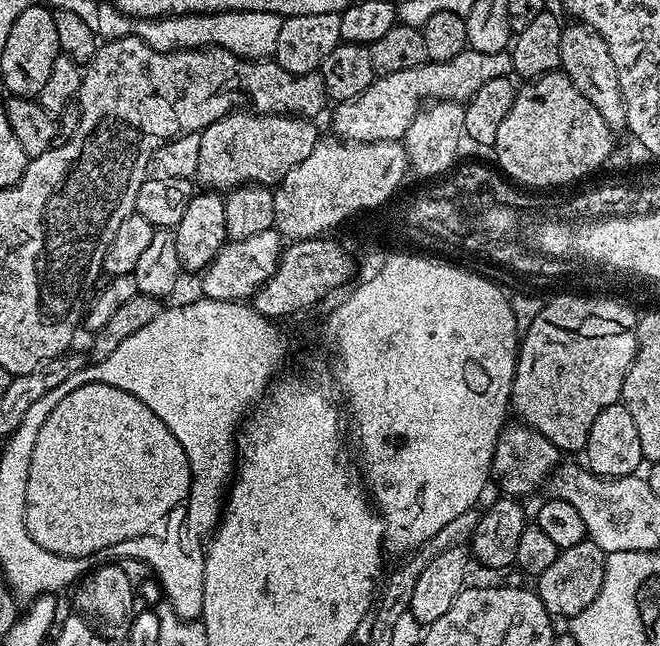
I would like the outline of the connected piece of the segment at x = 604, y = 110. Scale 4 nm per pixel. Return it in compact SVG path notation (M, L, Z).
M568 22L560 29L562 34L562 50L560 51L560 68L565 76L571 78L574 86L598 110L598 114L613 130L623 129L626 125L626 106L622 102L622 90L618 86L618 74L614 70L614 58L610 58L610 50L606 42L602 42L600 35L593 29L587 28L579 22Z

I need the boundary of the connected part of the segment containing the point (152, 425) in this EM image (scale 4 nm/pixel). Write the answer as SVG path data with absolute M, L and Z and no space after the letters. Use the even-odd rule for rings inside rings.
M101 383L70 390L50 410L38 430L30 460L30 478L26 482L24 516L29 533L44 547L68 552L68 556L75 558L80 552L92 552L92 548L100 548L102 544L123 542L144 532L168 512L188 487L188 464L184 464L185 453L180 452L180 445L168 436L166 422L146 402L138 402L134 394Z

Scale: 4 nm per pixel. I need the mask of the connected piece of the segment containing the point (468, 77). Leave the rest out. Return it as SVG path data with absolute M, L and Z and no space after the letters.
M468 48L458 54L458 58L450 58L446 62L425 62L422 66L414 66L410 70L397 70L394 74L377 76L366 91L358 94L358 98L339 101L333 107L336 108L332 112L332 128L336 131L333 133L339 139L350 140L353 144L369 144L383 140L400 142L403 141L406 130L410 130L410 122L414 122L426 102L466 102L478 90L478 86L482 86L482 82L490 82L490 78L512 75L511 51L482 54L478 50Z

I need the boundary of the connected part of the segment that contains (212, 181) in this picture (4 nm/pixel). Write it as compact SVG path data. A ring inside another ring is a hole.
M251 110L227 112L218 122L206 126L200 133L202 154L198 154L197 181L201 180L208 190L231 190L242 184L262 184L275 186L280 180L310 155L318 139L318 133L311 119L302 116L261 116Z

